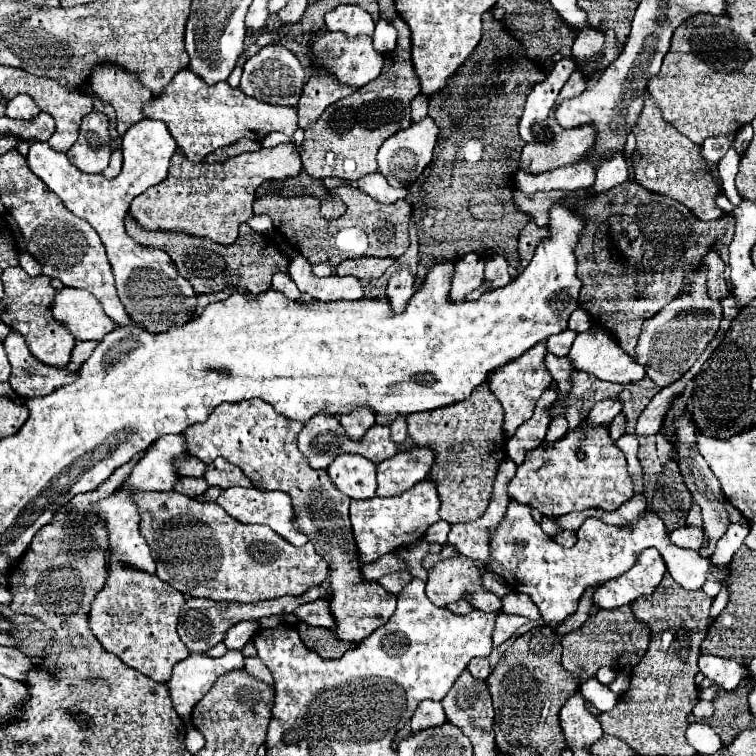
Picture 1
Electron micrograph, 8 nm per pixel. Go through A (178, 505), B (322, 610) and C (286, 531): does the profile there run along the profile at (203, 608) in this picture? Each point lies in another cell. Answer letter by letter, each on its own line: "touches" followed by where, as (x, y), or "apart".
A: touches (254, 602)
B: touches (310, 602)
C: apart

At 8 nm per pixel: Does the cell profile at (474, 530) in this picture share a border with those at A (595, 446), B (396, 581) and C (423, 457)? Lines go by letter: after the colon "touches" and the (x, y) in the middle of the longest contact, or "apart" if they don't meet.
A: touches (509, 483)
B: apart
C: apart

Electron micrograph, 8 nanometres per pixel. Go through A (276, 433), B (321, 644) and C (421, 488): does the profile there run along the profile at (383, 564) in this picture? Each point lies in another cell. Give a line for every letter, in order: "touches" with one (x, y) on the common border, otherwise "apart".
A: touches (365, 579)
B: apart
C: touches (378, 558)

